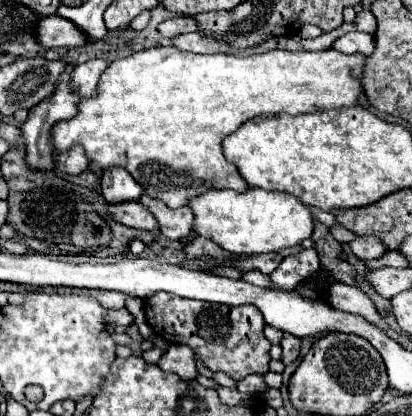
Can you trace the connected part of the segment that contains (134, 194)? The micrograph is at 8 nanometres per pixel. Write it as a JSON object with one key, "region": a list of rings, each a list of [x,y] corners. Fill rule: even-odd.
{"region":[[[109,168],[109,172],[103,172],[105,180],[101,182],[101,194],[109,204],[119,202],[131,202],[139,200],[143,194],[143,188],[125,172],[125,168]]]}

